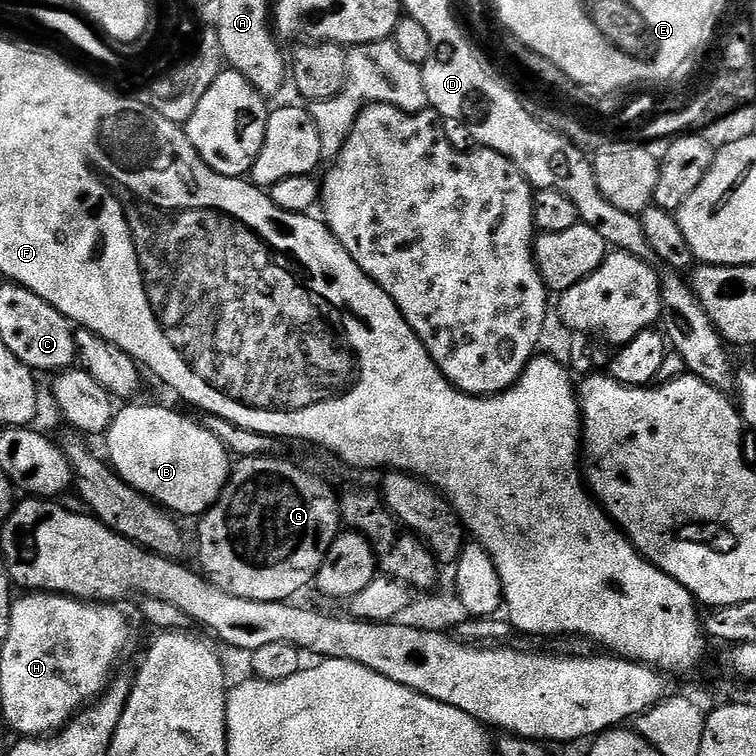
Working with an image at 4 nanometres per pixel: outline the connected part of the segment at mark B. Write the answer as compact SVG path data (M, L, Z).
M132 402L121 407L112 417L106 433L107 459L117 474L134 490L148 496L173 514L199 518L216 503L230 479L230 453L222 441L203 423L191 420L172 408L159 408L156 404Z

